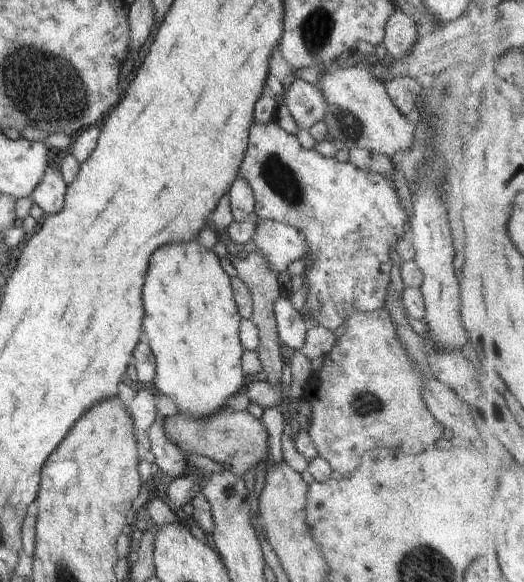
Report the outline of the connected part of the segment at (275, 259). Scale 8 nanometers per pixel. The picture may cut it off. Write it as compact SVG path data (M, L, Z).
M256 217L257 228L252 241L268 260L270 269L280 274L293 261L307 253L305 237L291 225Z

